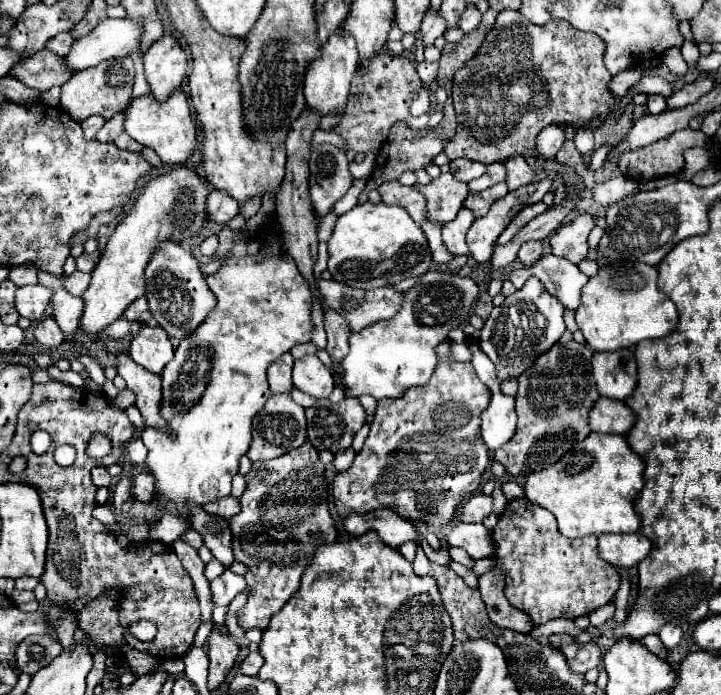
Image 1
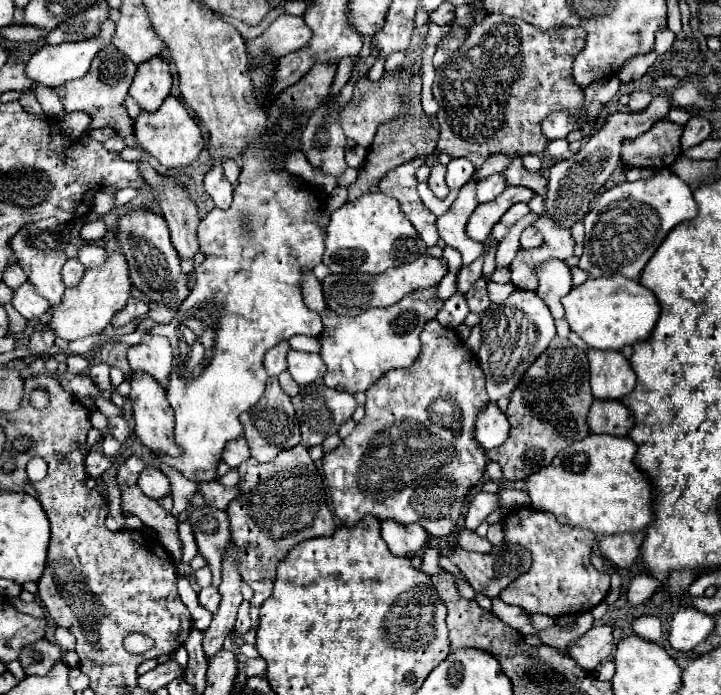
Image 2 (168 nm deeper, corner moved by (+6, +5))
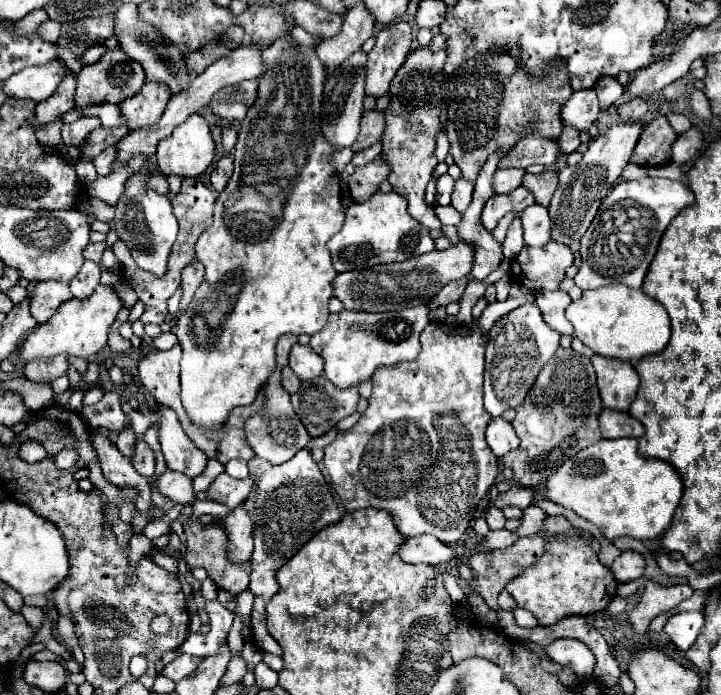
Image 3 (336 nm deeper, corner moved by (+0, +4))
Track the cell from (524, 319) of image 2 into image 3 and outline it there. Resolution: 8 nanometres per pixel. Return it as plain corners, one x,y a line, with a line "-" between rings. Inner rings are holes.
522,305
510,311
492,325
490,333
492,339
486,347
484,363
484,409
492,417
500,417
506,409
516,409
524,401
540,369
556,353
560,335
544,323
538,305

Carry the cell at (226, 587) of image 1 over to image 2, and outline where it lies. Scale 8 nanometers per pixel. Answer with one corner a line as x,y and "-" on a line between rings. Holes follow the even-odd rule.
208,586
208,588
202,588
200,594
198,594
198,600
204,608
208,608
210,612
216,612
218,610
218,604
220,604
220,592
218,588
214,586

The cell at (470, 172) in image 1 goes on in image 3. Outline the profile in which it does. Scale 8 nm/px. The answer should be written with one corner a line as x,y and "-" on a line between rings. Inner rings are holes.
462,177
456,181
456,187
454,187
454,193
452,193
452,207
458,211
458,213
464,213
472,201
472,185
468,181
464,181

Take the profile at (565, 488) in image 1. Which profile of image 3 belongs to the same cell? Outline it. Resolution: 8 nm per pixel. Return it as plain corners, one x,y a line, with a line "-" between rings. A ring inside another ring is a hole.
600,439
596,445
582,449
576,457
568,459
548,481
546,481
546,497
574,513
582,519
594,523
600,533
612,541
616,537
628,535
640,541
656,539
666,533
672,523
674,511
680,503
684,485
678,471
660,459
646,459
638,453
636,439

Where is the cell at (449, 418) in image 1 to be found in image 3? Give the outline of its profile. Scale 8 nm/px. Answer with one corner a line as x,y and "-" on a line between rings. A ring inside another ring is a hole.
474,319
470,325
454,325
448,327
444,323
428,323
426,329
420,335
420,343
422,343
422,351
414,361
402,363
402,365
392,365
390,369
376,369
374,377
372,377
372,397
368,399
368,409
362,413
362,417
358,419
358,423
348,429
348,431
338,431
336,439
324,449
324,467
330,473
332,485
336,489
336,493
340,495
340,501
344,505
346,511
356,511
362,507
374,507
374,509
384,509
392,515
394,525
398,527
398,531
404,537
418,537
422,533
434,535
436,539
440,539
442,543
456,543
462,533
470,527
472,519
476,517
478,505
480,501
486,497
486,493
490,491
490,487
496,483
496,477
500,473
500,463
498,457
494,457
494,453
490,451
486,439
484,439
484,431
490,423
490,415
484,409
482,403
482,373
484,373
484,349
490,341
490,335
482,331
482,327
478,325
478,319

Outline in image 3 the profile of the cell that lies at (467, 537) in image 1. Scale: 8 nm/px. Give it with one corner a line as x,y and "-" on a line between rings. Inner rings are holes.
508,529
490,531
488,537
486,537
486,541
484,541
484,545
482,545
482,549
484,549
484,551
486,551
486,549
490,549
490,551
494,551
494,549
506,549
506,547
514,545
516,541
518,541
518,535
514,535
514,533
508,531

